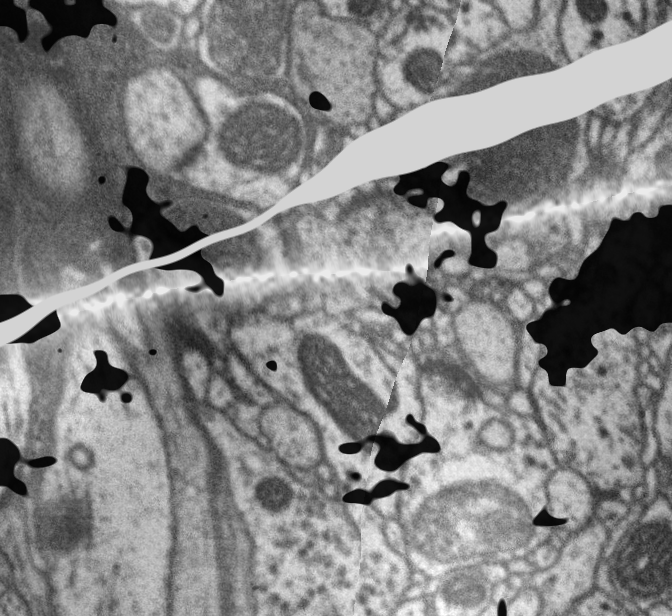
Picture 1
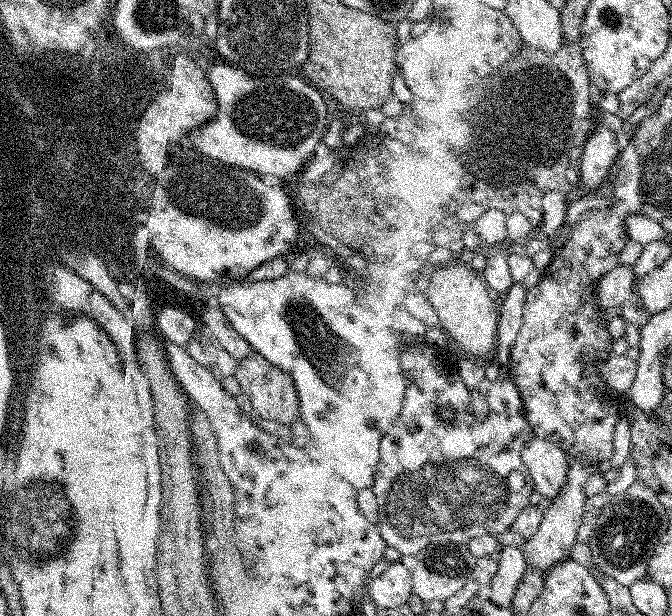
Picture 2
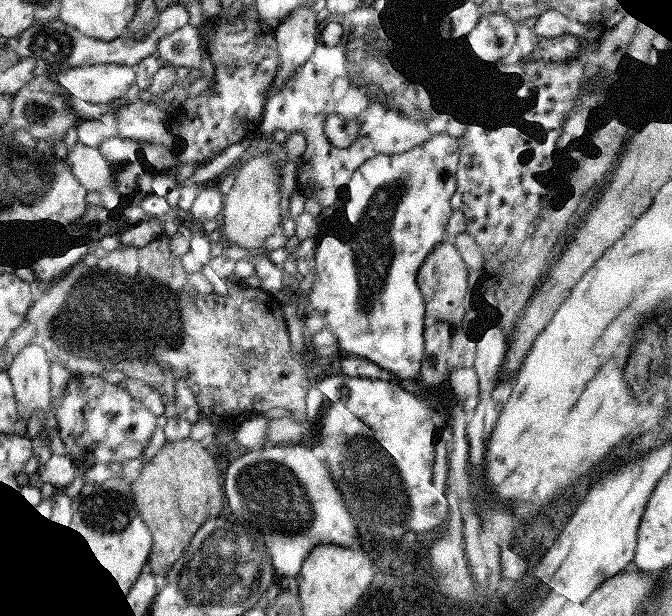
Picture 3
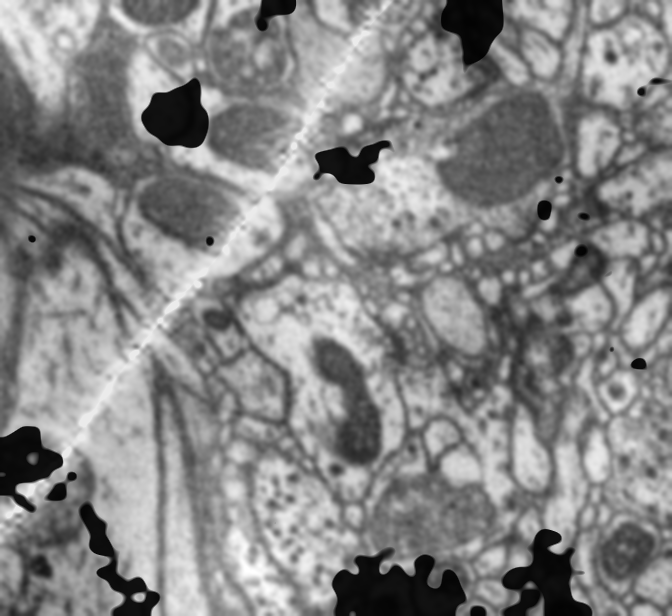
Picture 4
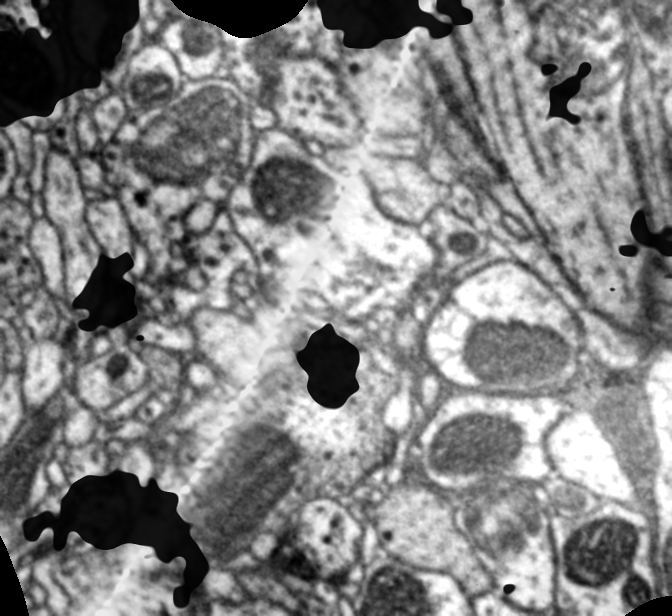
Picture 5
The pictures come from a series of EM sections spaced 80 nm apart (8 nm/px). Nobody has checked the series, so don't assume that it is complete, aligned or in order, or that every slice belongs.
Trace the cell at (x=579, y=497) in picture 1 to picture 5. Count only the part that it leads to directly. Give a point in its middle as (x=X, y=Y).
(x=107, y=224)

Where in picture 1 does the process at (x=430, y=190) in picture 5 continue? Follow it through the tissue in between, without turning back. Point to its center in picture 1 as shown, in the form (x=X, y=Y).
(x=294, y=439)

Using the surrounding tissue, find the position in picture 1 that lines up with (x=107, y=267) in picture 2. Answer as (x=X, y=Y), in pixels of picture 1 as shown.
(x=95, y=258)

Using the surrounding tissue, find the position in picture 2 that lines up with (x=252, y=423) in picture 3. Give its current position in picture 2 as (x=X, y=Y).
(x=336, y=156)

